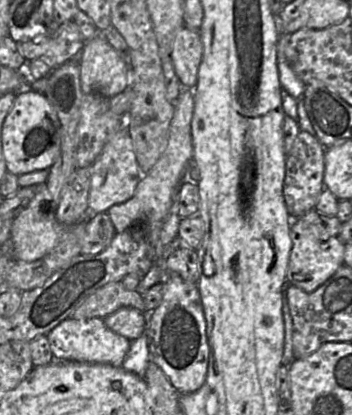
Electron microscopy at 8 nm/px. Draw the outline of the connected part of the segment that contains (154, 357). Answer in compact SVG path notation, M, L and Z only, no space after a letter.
M167 273L163 282L163 299L150 313L147 343L150 361L166 375L179 394L197 391L204 384L209 360L206 321L198 283L190 283L176 273Z

